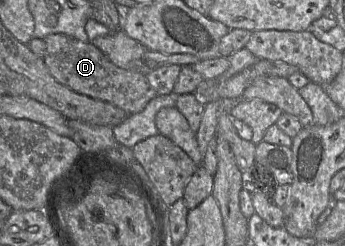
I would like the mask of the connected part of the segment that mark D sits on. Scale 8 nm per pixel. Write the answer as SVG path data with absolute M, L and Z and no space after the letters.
M50 34L42 39L46 44L43 61L51 76L76 93L110 103L129 115L141 112L157 92L140 71L114 65L97 47L65 34Z

